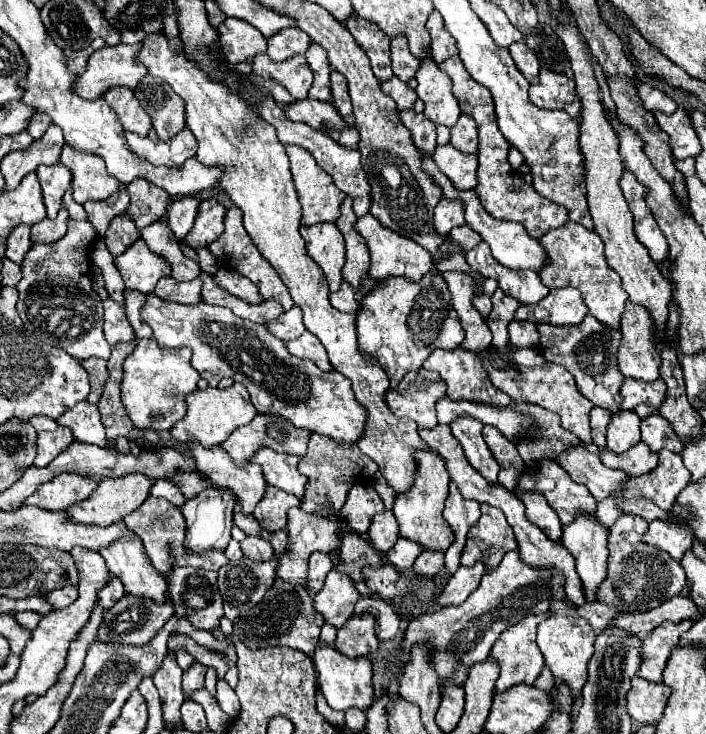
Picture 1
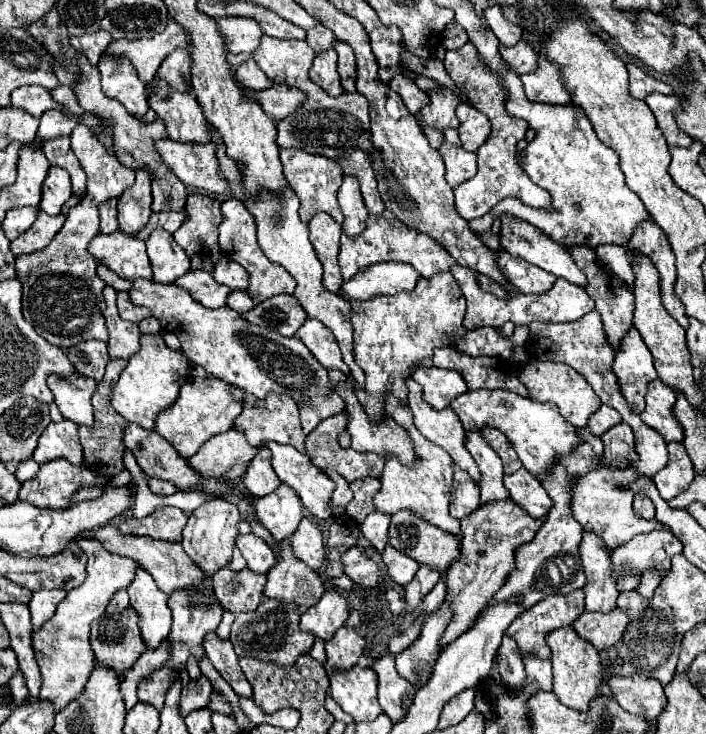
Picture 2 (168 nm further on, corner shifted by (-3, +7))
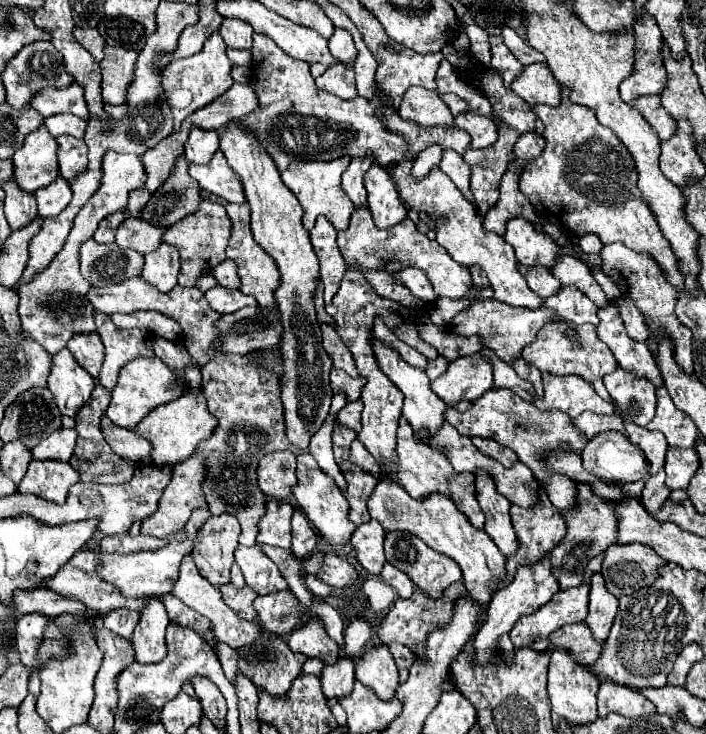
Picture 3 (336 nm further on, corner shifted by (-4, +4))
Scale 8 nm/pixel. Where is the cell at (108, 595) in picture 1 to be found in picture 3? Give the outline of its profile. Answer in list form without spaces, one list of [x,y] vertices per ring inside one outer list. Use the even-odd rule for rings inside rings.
[[[116,609],[104,615],[104,627],[114,631],[120,637],[130,639],[130,635],[134,633],[134,627],[138,625],[140,615],[136,611],[128,611],[128,609]]]

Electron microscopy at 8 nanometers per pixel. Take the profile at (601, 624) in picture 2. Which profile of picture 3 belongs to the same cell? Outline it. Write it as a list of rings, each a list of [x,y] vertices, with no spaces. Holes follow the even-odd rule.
[[[586,623],[566,625],[554,631],[554,635],[550,635],[550,651],[560,647],[566,649],[572,655],[572,659],[584,667],[592,667],[602,651],[602,645],[594,641]]]

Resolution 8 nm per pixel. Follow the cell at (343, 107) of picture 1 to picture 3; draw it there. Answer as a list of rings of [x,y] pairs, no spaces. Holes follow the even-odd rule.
[[[336,29],[330,39],[330,53],[334,59],[342,61],[344,65],[352,65],[356,59],[356,47],[352,35],[346,29]]]

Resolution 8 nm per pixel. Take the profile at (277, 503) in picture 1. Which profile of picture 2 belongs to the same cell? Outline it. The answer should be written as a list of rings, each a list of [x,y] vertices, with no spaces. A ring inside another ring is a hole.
[[[281,484],[275,492],[257,498],[255,510],[257,520],[271,532],[275,540],[289,538],[303,518],[301,500],[297,500],[297,492],[293,492],[287,484]]]

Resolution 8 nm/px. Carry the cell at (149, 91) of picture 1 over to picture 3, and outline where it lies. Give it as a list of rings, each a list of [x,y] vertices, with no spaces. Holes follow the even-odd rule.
[[[194,127],[190,131],[190,137],[184,147],[184,157],[194,165],[210,163],[214,153],[218,151],[218,133],[216,131],[204,131]]]

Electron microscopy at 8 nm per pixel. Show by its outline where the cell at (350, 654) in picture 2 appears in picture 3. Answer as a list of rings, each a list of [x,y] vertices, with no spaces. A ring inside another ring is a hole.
[[[340,657],[334,665],[324,665],[320,675],[322,691],[328,701],[350,695],[354,681],[354,663],[348,657]]]

